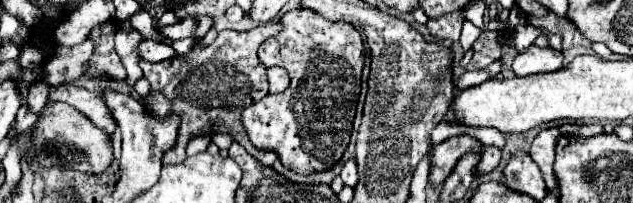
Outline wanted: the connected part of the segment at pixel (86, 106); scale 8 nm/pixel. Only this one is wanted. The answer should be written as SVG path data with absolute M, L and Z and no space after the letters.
M62 83L58 85L58 89L50 89L50 101L62 101L62 103L72 105L80 113L86 113L100 129L106 129L108 135L112 135L118 127L116 119L112 117L112 111L108 109L102 97L86 89L74 87L72 83Z

